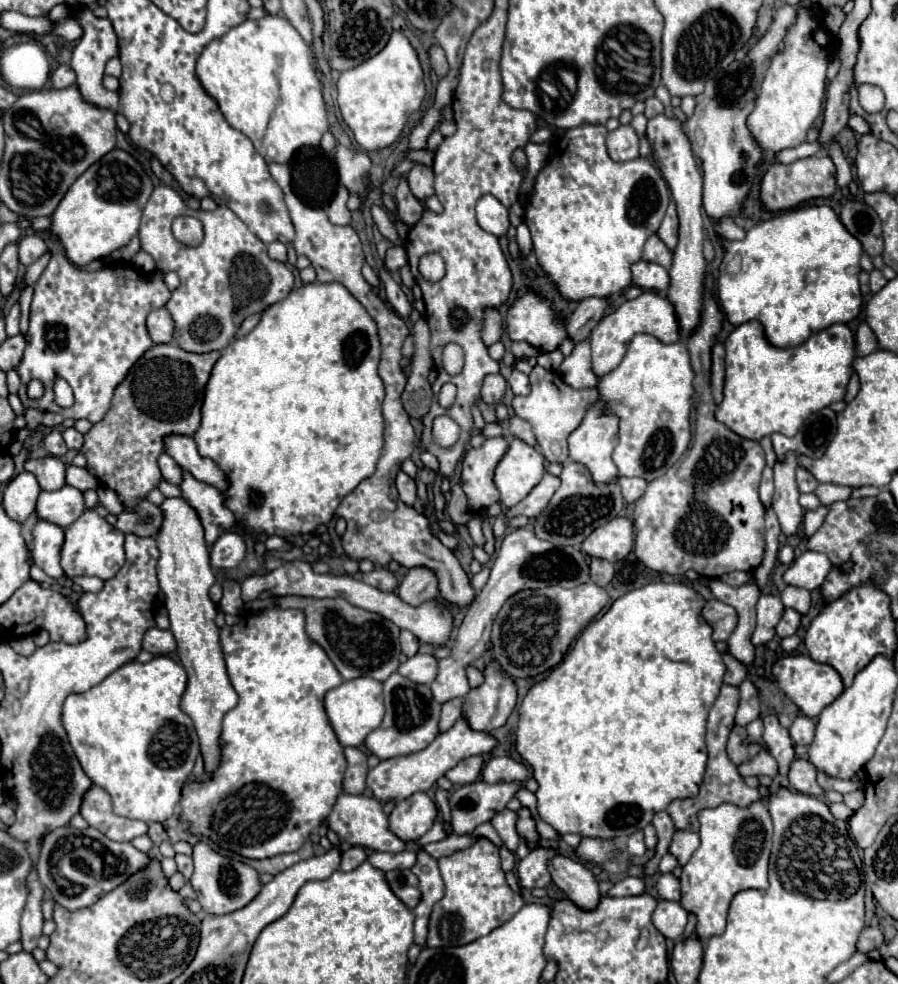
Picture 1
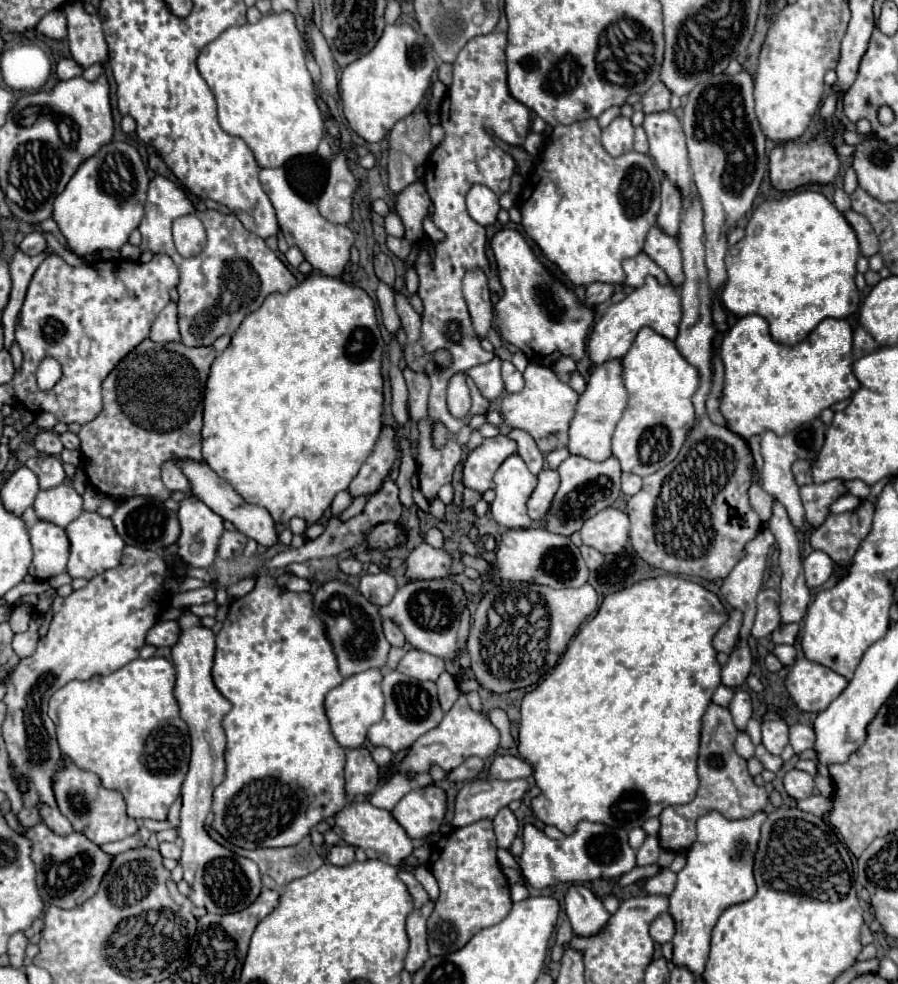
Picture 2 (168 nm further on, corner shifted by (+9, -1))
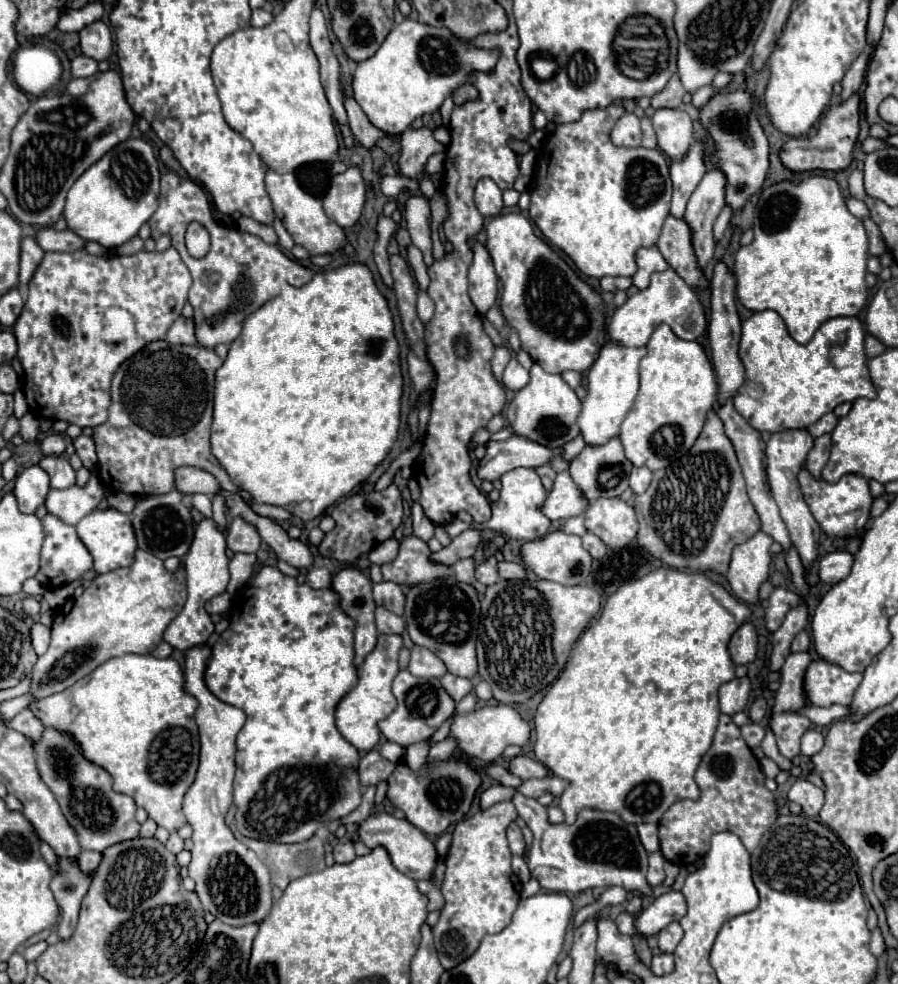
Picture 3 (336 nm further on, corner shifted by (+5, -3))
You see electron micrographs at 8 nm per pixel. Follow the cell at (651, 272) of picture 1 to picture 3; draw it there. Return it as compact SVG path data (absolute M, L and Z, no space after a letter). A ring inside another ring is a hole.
M657 247L639 249L637 255L635 255L635 259L637 259L637 273L633 275L633 285L635 285L637 289L647 289L651 273L655 273L655 271L665 271L665 269L669 267Z

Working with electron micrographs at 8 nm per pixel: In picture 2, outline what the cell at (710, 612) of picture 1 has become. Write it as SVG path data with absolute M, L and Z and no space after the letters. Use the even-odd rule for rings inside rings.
M733 609L727 623L717 631L717 635L713 637L713 647L721 653L731 653L739 641L739 627L743 623L743 613Z

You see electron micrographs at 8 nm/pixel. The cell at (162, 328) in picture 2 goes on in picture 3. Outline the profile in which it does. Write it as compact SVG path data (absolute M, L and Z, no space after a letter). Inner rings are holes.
M179 317L167 331L165 341L179 345L179 343L187 343L193 345L195 343L195 331L193 331L193 321L187 317Z

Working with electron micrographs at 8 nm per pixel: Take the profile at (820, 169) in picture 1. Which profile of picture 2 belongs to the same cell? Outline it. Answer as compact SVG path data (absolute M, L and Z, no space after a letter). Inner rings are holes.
M829 127L809 143L787 141L787 143L777 145L769 155L769 175L771 175L773 187L779 191L791 191L801 185L807 185L807 183L831 183L841 165L835 147L829 141L829 137L833 137L833 135L835 135L835 131Z

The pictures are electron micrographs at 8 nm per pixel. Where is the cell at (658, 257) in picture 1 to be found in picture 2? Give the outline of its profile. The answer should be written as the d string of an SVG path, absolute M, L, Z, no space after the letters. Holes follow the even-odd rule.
M651 227L645 249L643 249L669 277L669 281L679 287L683 283L683 267L681 267L681 249L677 237L667 235L661 227Z

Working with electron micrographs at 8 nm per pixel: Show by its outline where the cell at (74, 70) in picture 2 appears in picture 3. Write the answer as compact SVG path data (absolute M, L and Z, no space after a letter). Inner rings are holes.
M79 55L71 61L71 73L73 77L91 77L93 73L97 73L97 61L85 55Z

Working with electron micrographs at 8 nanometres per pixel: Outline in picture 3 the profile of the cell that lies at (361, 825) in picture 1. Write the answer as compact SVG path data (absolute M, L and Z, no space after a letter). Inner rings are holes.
M385 811L373 813L369 815L363 823L357 825L357 837L359 841L363 841L369 849L375 847L385 847L387 853L391 855L393 865L405 873L411 879L429 879L431 871L435 869L437 863L437 851L433 847L433 843L427 839L427 835L423 831L419 831L417 827L413 827L409 821L405 819L397 819Z

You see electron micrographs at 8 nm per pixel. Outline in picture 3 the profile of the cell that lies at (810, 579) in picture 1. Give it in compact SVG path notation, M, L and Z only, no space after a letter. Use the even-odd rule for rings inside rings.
M847 551L829 553L819 561L819 579L823 583L835 585L849 575L851 565L853 565L853 555L851 553L847 553Z

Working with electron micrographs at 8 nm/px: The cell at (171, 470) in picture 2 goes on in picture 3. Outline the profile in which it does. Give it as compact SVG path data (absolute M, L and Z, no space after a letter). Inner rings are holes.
M179 467L175 469L175 489L183 495L193 495L193 493L205 493L205 495L215 495L219 491L217 479L197 467Z

